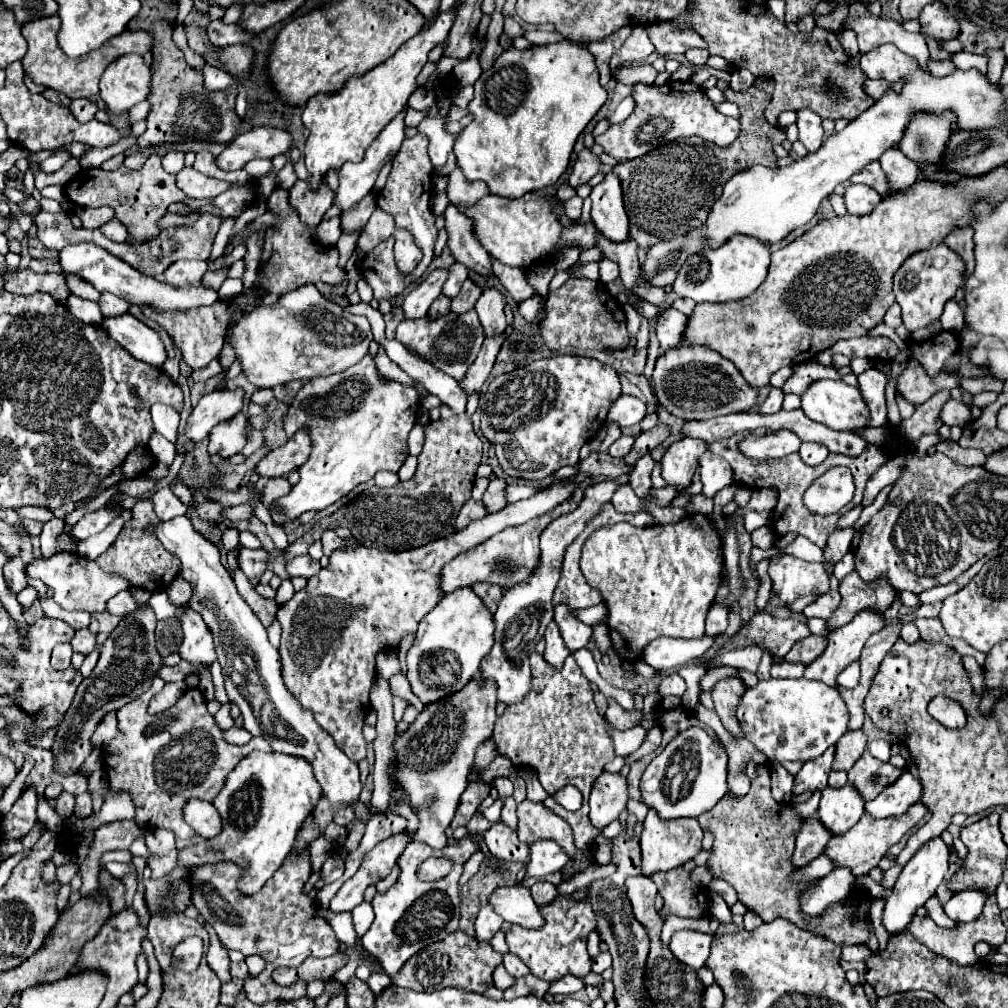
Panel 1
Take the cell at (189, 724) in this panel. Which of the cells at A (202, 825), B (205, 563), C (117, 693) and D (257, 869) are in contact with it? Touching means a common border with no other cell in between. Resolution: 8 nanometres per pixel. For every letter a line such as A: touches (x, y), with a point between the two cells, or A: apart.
A: touches (183, 812)
B: touches (265, 739)
C: touches (140, 695)
D: touches (234, 767)

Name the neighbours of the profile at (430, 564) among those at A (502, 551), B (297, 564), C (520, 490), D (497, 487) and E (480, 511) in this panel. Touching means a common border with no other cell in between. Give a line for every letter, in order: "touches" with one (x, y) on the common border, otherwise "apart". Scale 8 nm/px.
A: touches (494, 535)
B: touches (315, 574)
C: touches (524, 498)
D: touches (498, 510)
E: touches (471, 522)

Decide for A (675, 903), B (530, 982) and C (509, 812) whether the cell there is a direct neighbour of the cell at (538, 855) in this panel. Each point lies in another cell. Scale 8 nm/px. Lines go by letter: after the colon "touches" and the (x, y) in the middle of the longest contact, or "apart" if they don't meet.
A: apart
B: apart
C: apart

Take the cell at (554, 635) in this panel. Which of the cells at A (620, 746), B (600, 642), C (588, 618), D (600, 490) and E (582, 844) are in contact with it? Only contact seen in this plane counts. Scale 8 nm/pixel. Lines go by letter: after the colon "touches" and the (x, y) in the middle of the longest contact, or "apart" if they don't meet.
A: apart
B: apart
C: apart
D: touches (545, 628)
E: touches (552, 665)

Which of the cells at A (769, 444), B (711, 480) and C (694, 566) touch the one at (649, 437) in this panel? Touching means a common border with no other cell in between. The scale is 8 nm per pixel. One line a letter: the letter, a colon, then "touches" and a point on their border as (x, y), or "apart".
A: apart
B: apart
C: apart

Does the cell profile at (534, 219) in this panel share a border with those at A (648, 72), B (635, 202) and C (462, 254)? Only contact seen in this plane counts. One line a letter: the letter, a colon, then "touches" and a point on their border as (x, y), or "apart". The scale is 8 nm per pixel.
A: apart
B: apart
C: touches (473, 229)

